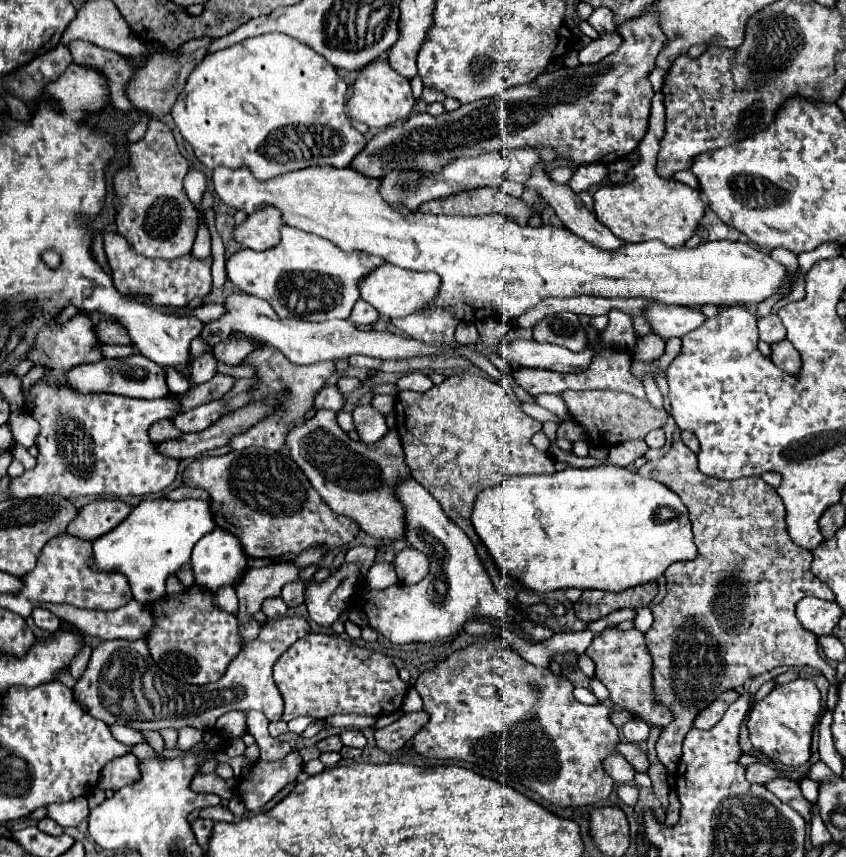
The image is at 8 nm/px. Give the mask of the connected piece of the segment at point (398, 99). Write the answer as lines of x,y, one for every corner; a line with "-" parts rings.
386,56
376,60
376,64
370,64
370,68
362,70
352,88
352,96
348,98
348,114
350,118
364,122
370,128
388,128
398,120
406,120
414,112
416,100
412,96
410,80
394,72
388,66

